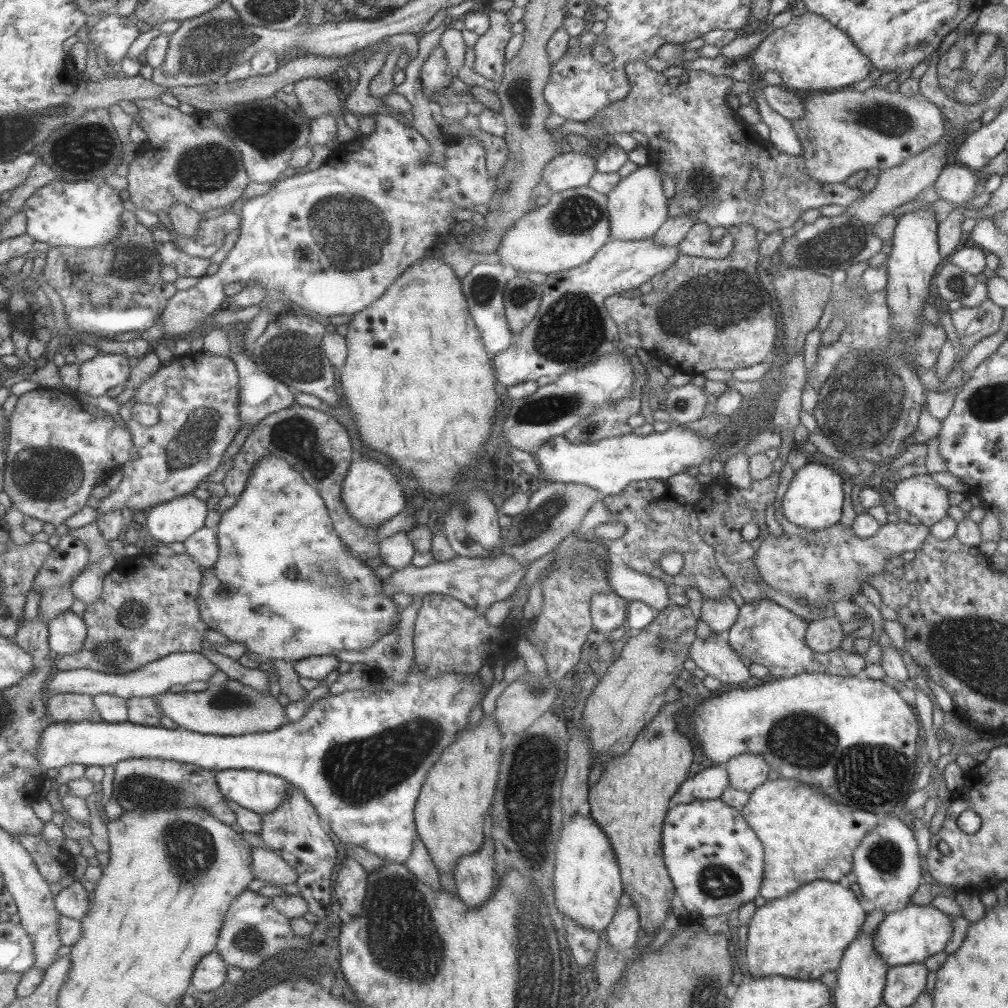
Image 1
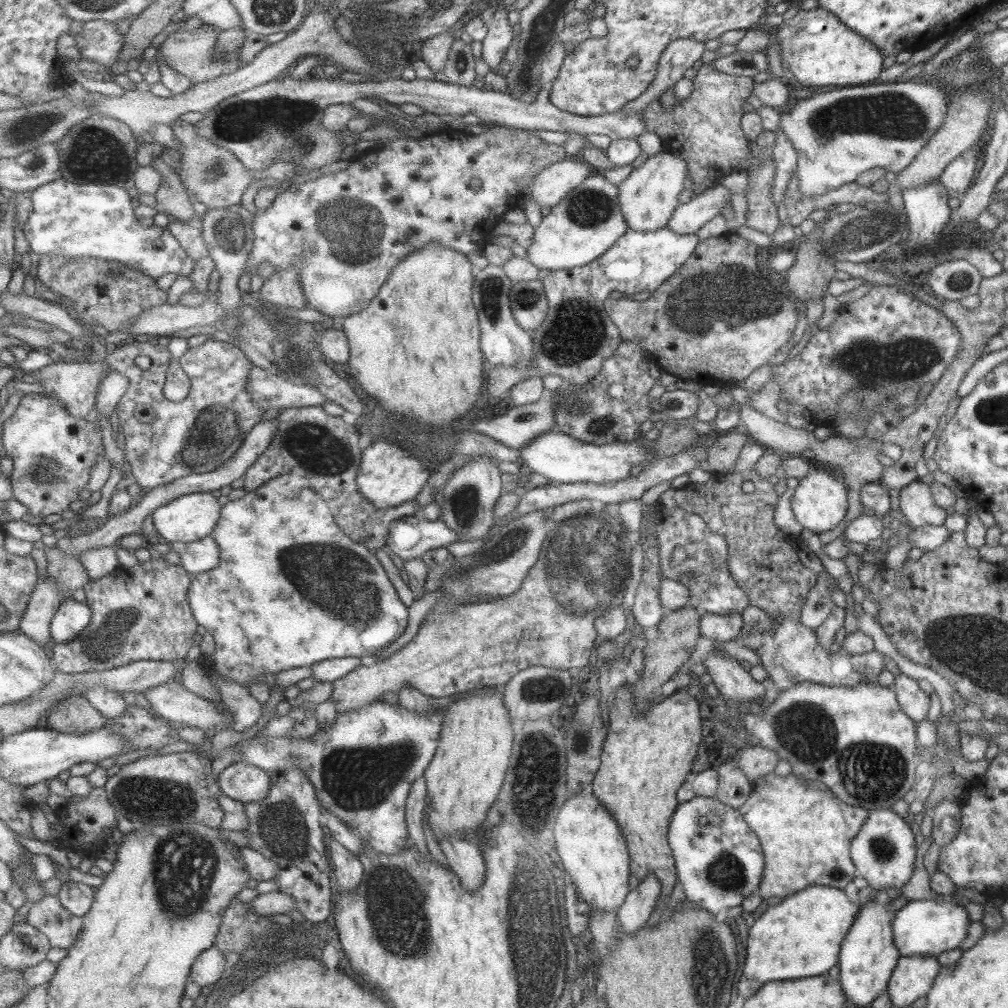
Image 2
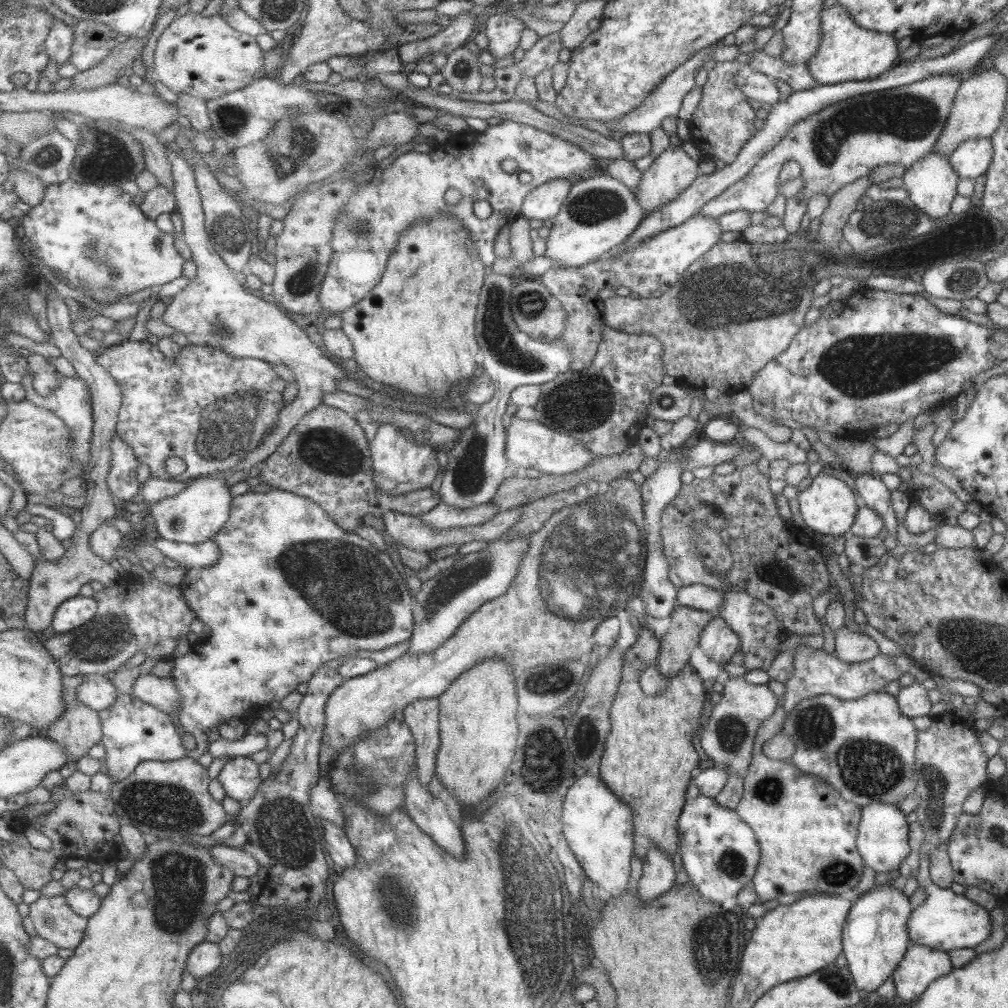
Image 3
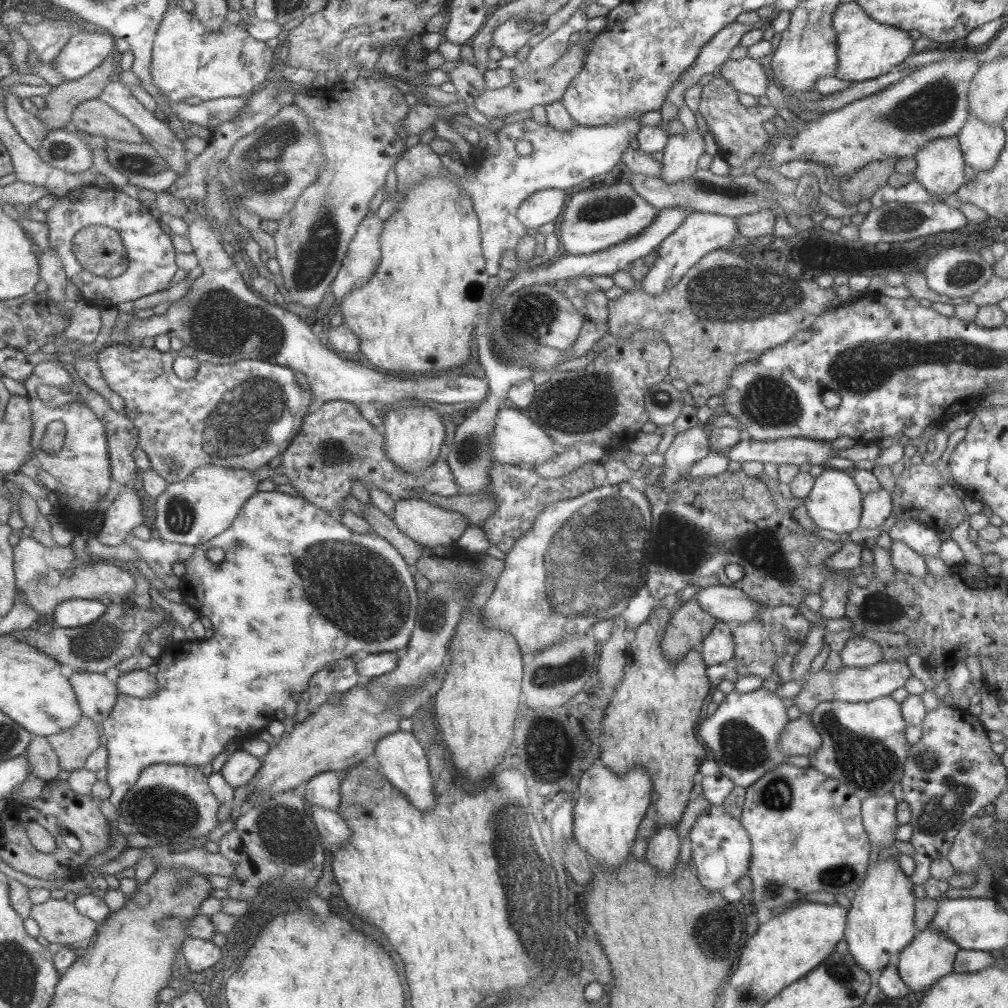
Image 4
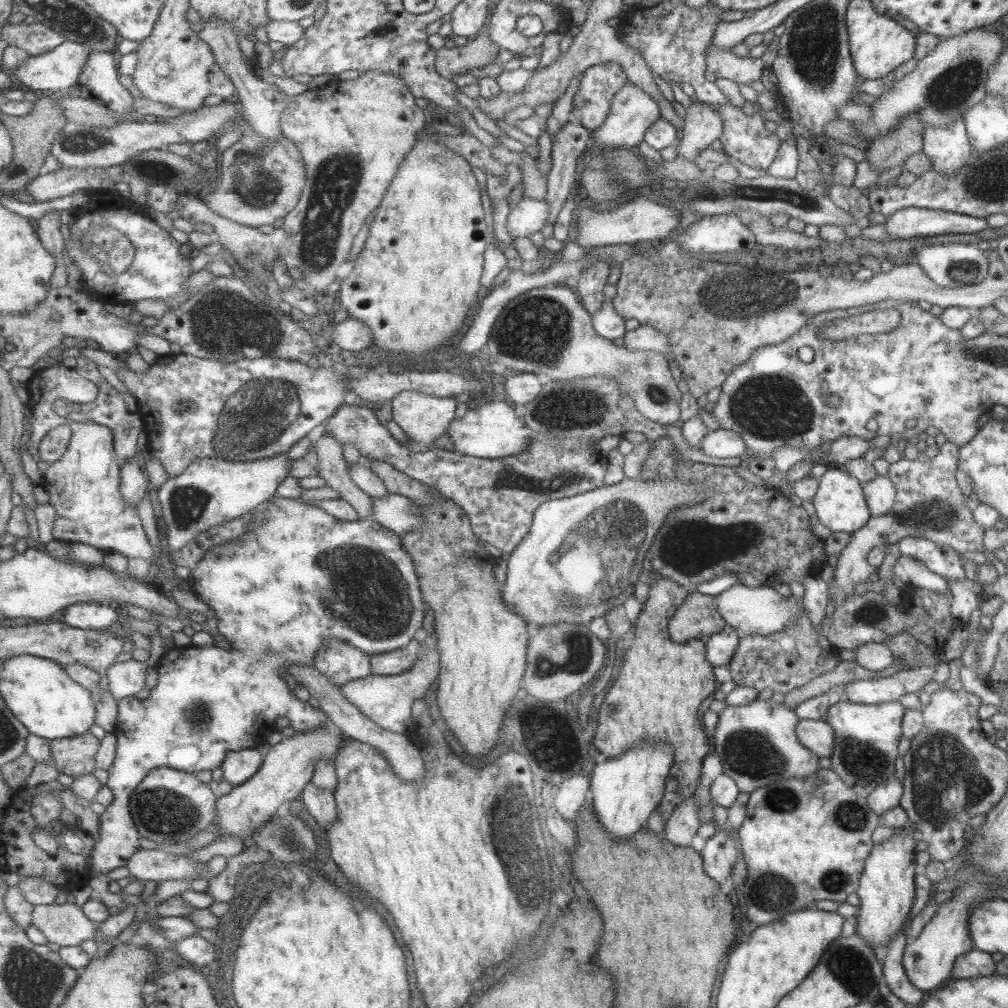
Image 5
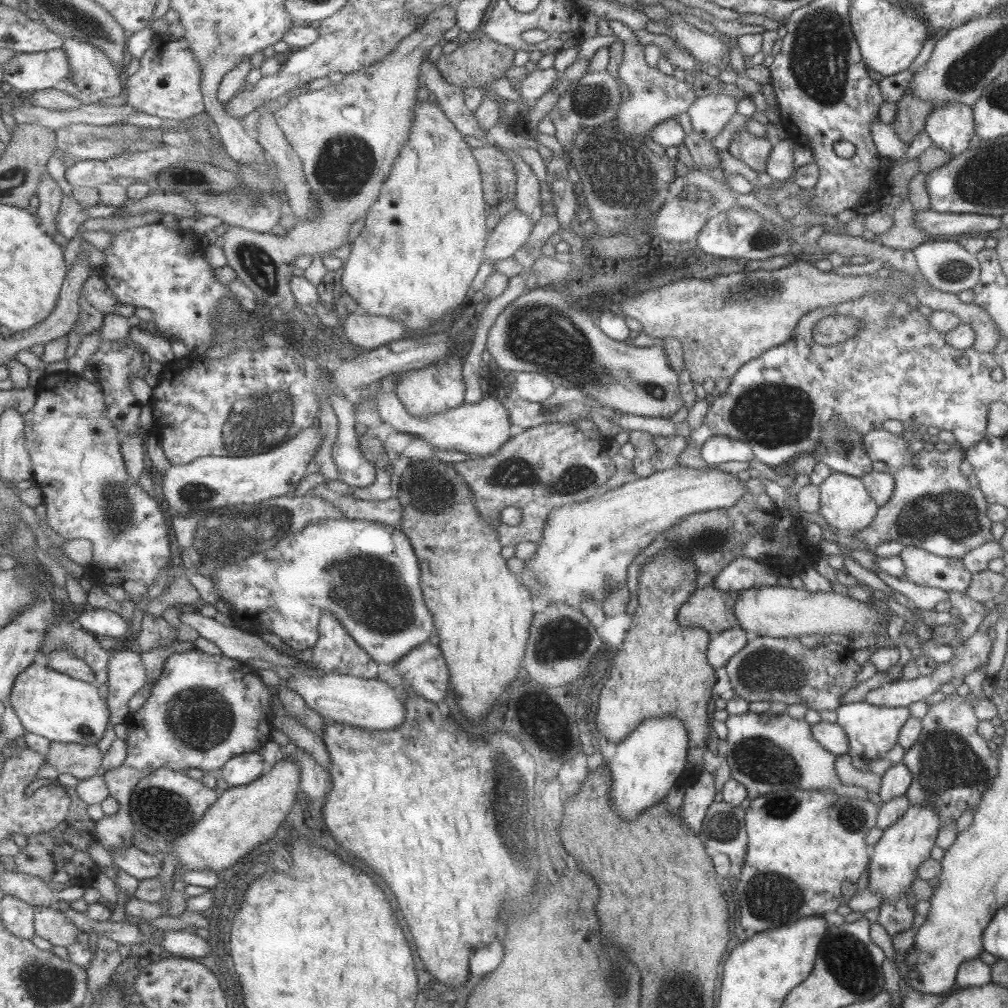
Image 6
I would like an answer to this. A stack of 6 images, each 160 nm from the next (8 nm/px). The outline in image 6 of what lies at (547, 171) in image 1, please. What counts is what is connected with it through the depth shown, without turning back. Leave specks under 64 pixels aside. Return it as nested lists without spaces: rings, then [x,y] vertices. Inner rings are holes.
[[[510,210],[488,237],[486,260],[497,264],[504,258],[513,257],[517,248],[526,244],[533,225],[532,220],[521,210]]]

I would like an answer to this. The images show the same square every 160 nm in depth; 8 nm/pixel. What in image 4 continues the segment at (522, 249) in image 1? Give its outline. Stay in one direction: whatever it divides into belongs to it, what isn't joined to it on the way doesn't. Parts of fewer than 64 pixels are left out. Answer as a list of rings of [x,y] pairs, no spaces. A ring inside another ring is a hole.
[[[618,180],[603,183],[587,190],[580,190],[567,197],[559,219],[556,235],[563,252],[567,254],[589,254],[619,244],[641,232],[655,218],[658,209],[649,206],[628,183]]]

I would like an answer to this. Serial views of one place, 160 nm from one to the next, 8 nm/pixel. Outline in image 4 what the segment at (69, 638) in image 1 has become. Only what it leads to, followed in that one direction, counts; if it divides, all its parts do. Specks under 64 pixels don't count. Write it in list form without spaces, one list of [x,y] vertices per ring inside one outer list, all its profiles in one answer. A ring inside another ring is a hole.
[[[70,598],[60,602],[54,610],[54,621],[69,630],[86,629],[106,614],[108,606],[98,599]]]

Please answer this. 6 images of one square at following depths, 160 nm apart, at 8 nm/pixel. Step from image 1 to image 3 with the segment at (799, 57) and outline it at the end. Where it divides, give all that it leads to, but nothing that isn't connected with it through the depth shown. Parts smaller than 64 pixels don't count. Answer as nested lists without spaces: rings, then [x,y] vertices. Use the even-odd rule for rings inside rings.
[[[841,5],[823,7],[818,14],[821,21],[819,44],[805,64],[816,84],[839,84],[848,80],[876,78],[898,63],[897,41],[887,34],[870,32],[855,25]]]

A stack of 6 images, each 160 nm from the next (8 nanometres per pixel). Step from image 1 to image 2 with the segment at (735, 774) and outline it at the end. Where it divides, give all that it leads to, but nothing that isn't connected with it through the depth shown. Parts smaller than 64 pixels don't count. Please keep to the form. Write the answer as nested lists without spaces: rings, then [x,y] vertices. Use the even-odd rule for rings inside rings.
[[[746,746],[731,758],[745,778],[751,783],[760,776],[765,776],[773,771],[779,762],[777,755],[768,748],[760,746]]]

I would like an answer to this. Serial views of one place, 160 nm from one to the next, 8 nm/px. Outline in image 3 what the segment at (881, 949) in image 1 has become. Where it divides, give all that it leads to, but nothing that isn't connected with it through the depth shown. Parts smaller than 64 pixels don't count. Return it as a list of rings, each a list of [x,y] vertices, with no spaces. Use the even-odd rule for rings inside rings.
[[[919,852],[918,880],[925,886],[926,900],[917,908],[913,908],[906,920],[909,944],[920,944],[948,952],[958,948],[973,948],[976,944],[983,942],[989,934],[989,912],[975,905],[963,894],[953,893],[951,888],[941,888],[932,884],[927,877],[929,864],[928,854]]]

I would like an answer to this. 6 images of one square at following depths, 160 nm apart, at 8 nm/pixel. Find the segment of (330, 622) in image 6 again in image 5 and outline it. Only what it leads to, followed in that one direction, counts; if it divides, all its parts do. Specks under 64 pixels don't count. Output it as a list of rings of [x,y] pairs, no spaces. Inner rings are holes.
[[[330,640],[317,654],[314,666],[336,685],[367,678],[374,673],[372,656],[343,640]]]

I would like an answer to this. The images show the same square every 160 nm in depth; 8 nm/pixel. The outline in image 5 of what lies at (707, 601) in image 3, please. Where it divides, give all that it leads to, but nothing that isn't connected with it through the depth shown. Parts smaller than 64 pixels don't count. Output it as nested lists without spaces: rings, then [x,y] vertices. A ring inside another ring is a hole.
[[[735,583],[729,586],[727,590],[719,592],[714,598],[714,607],[718,615],[737,631],[739,638],[747,635],[768,635],[775,631],[780,631],[789,623],[792,623],[801,613],[804,613],[804,607],[798,606],[795,597],[787,599],[775,589],[768,586],[758,586],[749,588],[743,584]]]

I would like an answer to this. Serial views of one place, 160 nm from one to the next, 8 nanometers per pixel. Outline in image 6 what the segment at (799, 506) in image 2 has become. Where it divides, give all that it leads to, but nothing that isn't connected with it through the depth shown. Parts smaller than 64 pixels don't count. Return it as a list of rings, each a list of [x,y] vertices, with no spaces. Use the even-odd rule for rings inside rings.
[[[831,472],[824,481],[818,484],[818,491],[818,516],[825,522],[825,525],[832,526],[838,529],[839,532],[849,533],[865,528],[865,526],[870,524],[873,516],[877,514],[879,507],[877,507],[875,502],[869,497],[863,483],[857,477]]]

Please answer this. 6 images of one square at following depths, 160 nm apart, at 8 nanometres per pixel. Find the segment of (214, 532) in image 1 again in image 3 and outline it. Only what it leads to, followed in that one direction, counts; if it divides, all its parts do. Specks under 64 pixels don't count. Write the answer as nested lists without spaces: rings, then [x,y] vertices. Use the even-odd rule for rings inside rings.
[[[161,537],[153,546],[163,555],[177,561],[181,565],[181,571],[213,567],[222,555],[222,550],[214,538],[199,544],[189,544]]]

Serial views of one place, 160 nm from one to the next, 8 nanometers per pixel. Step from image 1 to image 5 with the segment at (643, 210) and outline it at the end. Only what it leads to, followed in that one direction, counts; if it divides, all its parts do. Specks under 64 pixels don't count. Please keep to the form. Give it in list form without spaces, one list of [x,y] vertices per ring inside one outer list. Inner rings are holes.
[[[709,103],[691,104],[686,110],[681,134],[676,141],[676,156],[689,162],[721,134],[719,115]]]

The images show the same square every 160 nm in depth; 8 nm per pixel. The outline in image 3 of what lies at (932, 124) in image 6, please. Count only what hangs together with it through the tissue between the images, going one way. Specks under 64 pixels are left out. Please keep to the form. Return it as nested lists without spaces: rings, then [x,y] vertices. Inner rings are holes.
[[[931,150],[905,169],[901,184],[907,191],[907,200],[915,208],[929,218],[941,218],[950,214],[957,180],[949,161]]]

